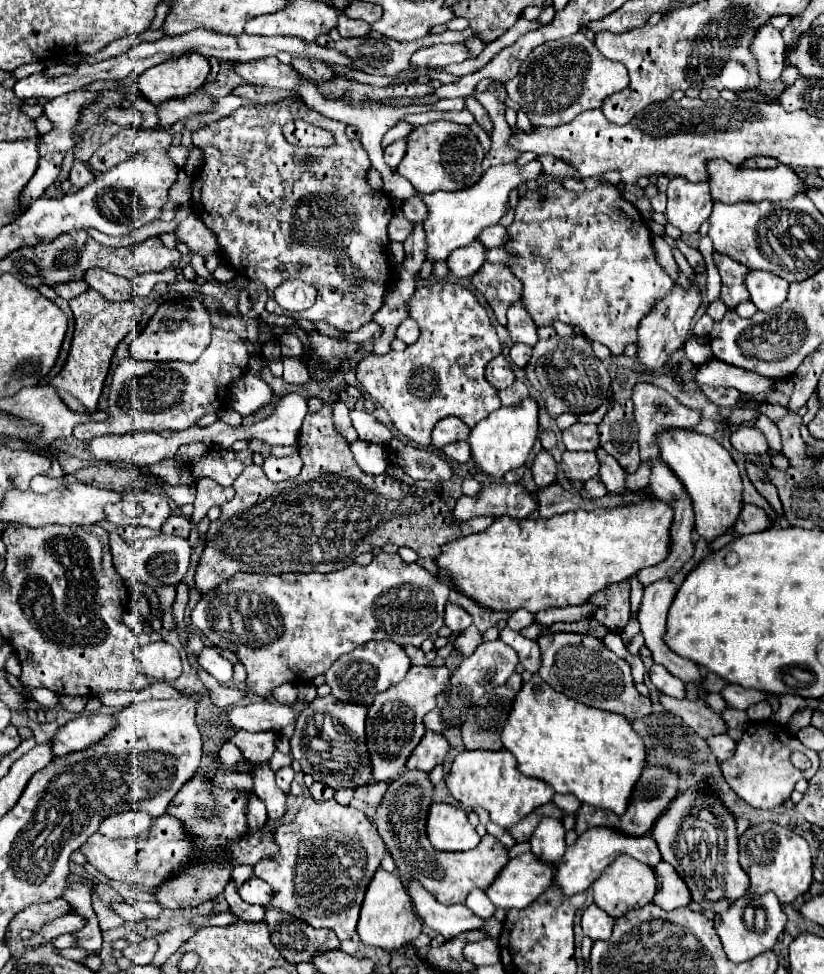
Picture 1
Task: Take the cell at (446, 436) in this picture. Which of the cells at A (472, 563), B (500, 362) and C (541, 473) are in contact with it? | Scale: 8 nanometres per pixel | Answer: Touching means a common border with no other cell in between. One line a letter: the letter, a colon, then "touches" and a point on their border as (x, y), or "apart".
A: apart
B: apart
C: apart

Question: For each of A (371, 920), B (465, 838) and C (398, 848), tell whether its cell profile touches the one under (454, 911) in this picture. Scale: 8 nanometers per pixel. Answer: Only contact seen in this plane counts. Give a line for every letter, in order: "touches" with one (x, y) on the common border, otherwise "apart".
A: touches (414, 907)
B: apart
C: touches (434, 895)

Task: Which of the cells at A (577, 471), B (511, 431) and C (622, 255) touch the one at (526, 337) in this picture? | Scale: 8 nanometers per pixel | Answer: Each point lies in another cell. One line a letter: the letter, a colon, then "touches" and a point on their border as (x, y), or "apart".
A: apart
B: apart
C: touches (527, 313)

